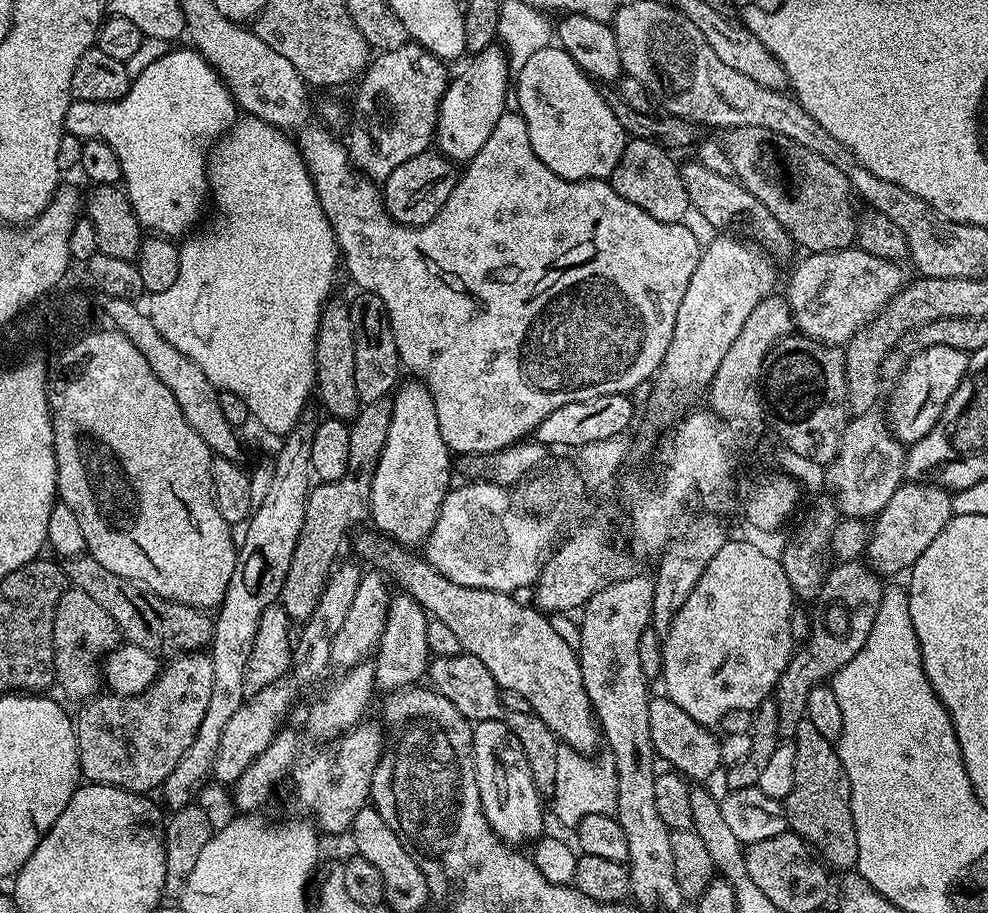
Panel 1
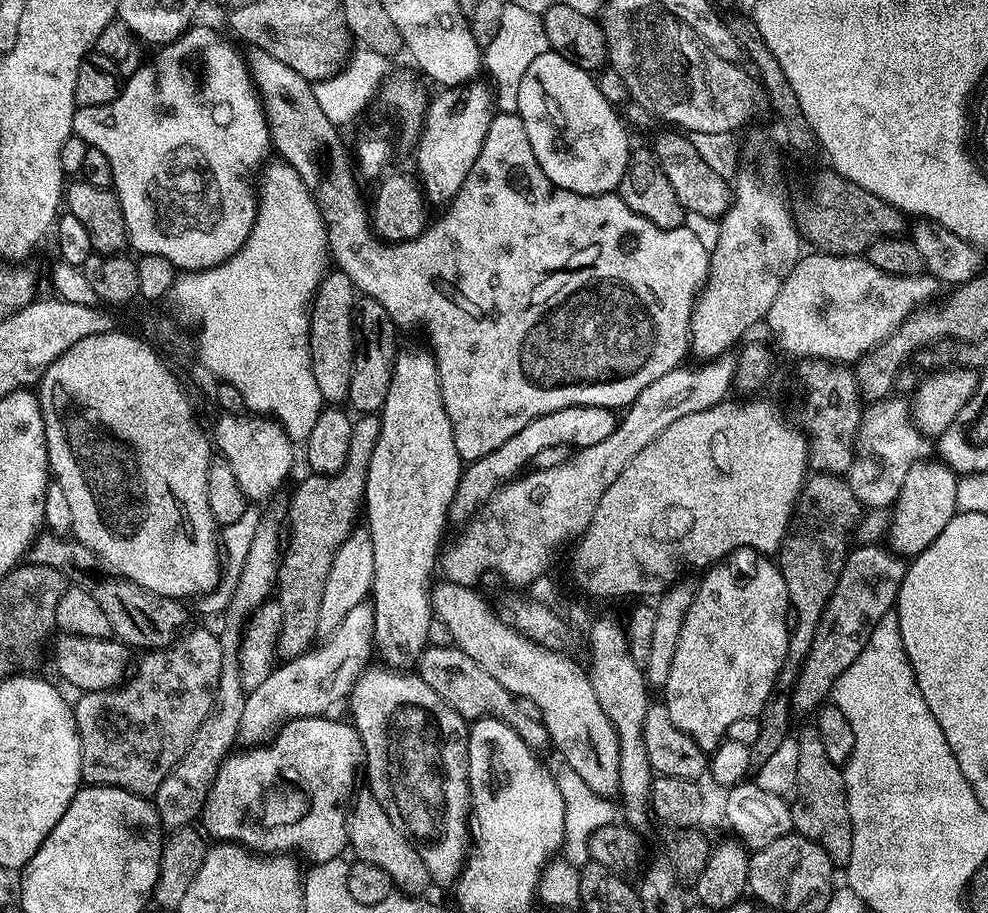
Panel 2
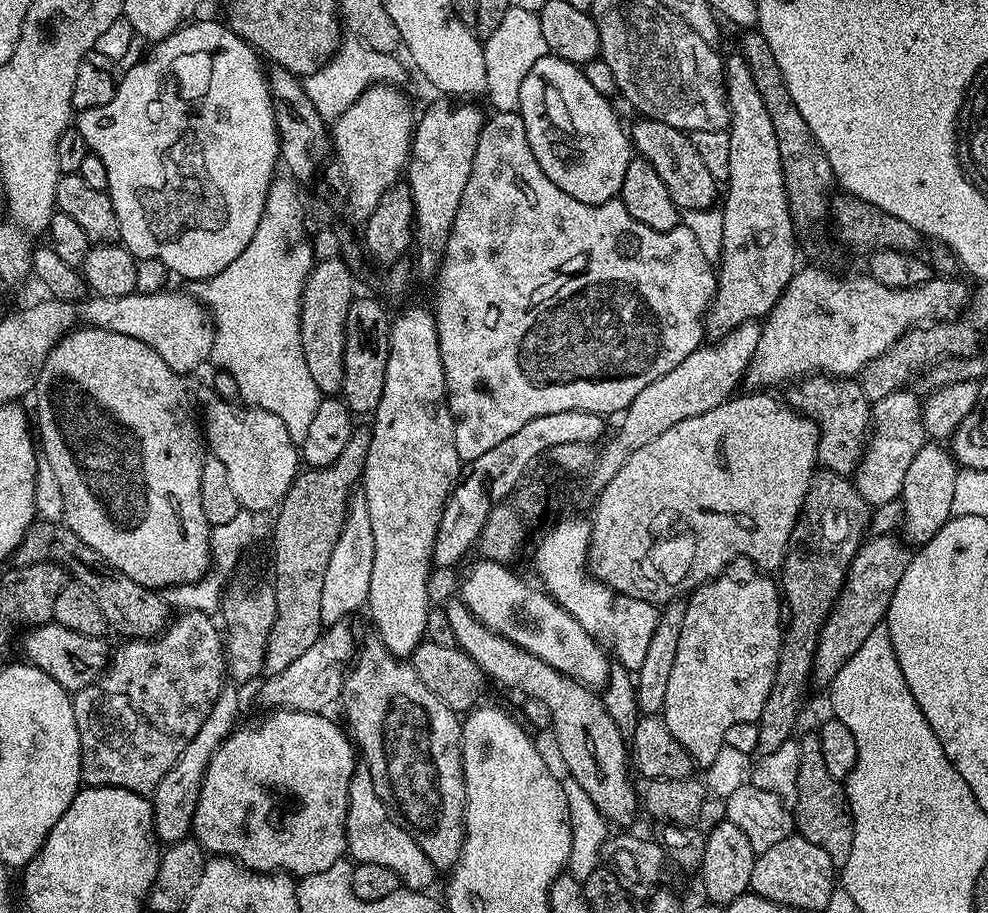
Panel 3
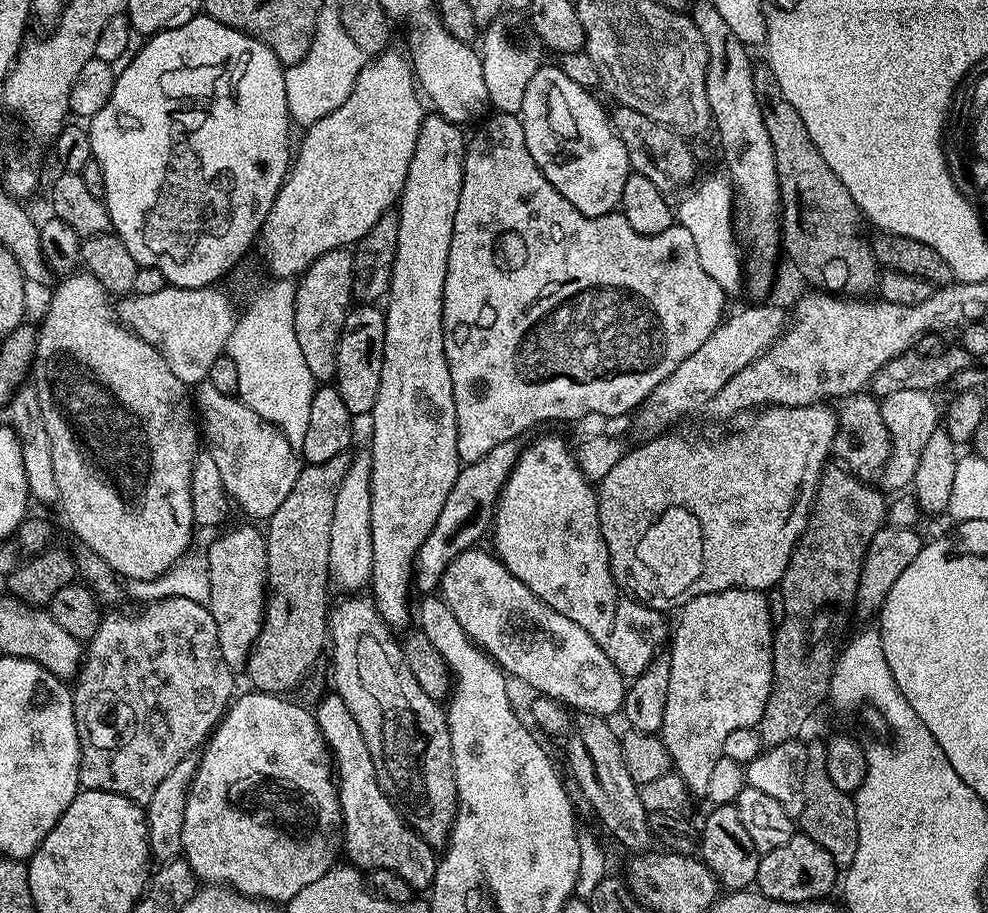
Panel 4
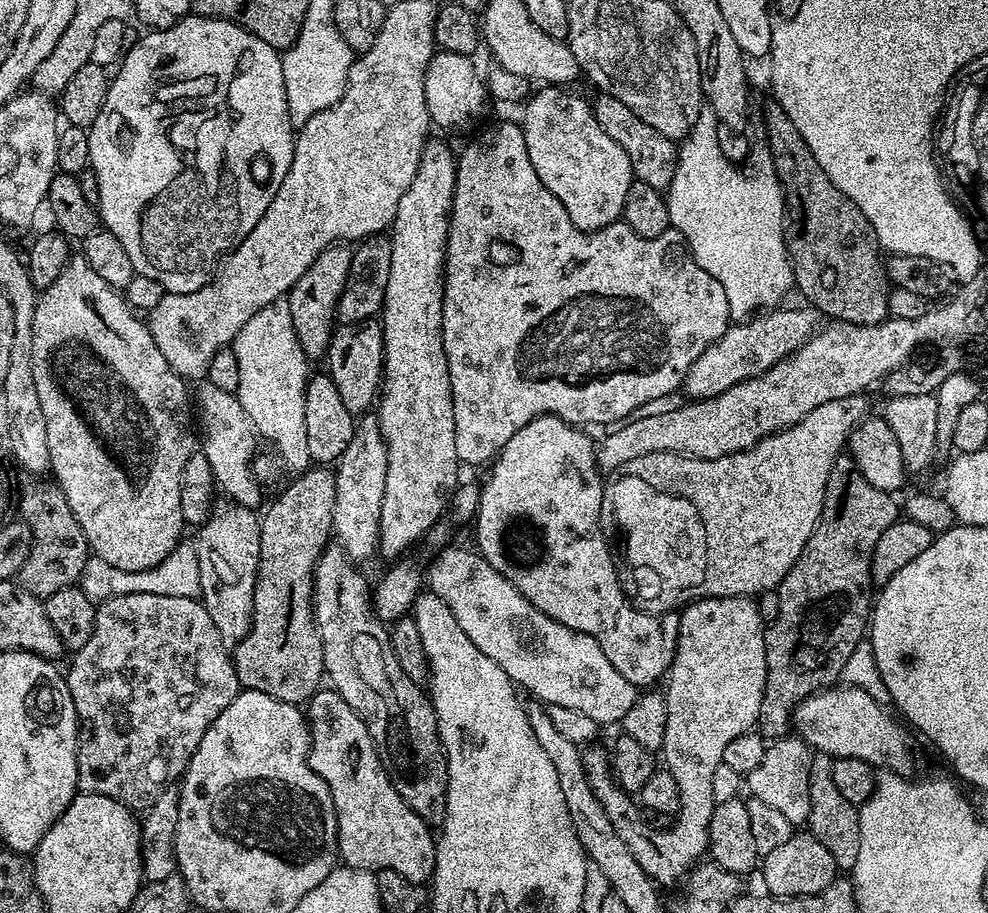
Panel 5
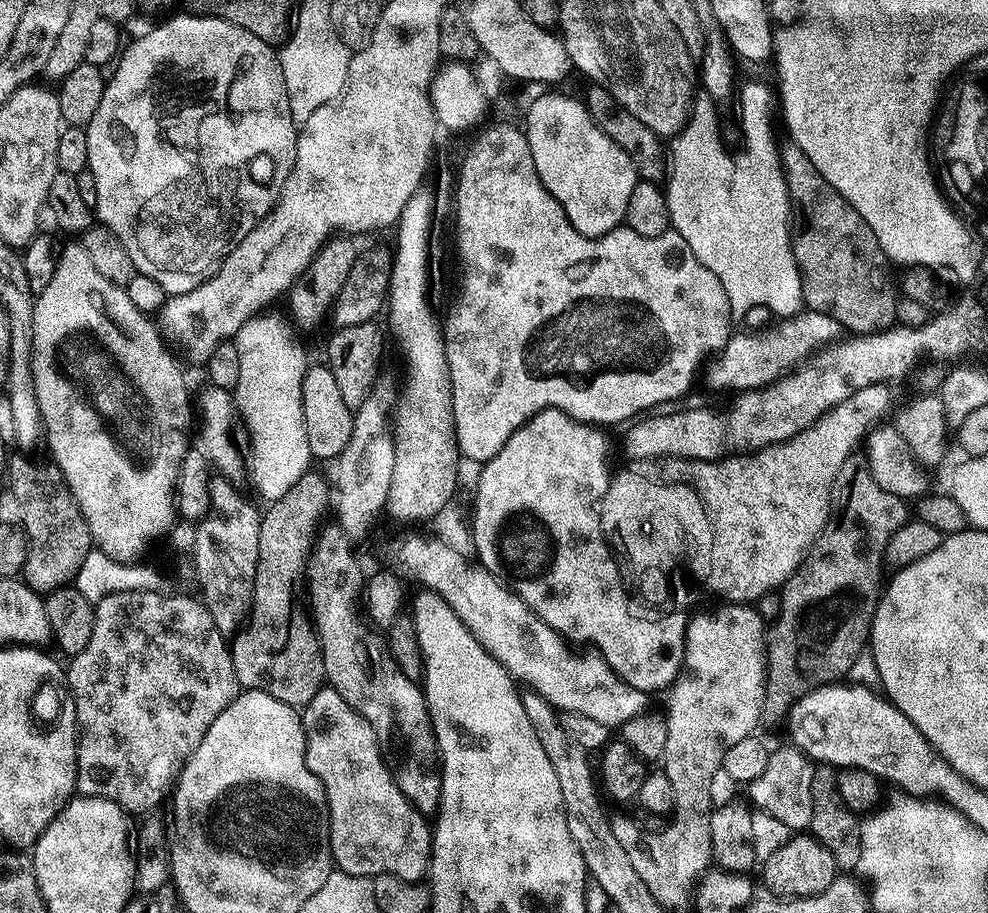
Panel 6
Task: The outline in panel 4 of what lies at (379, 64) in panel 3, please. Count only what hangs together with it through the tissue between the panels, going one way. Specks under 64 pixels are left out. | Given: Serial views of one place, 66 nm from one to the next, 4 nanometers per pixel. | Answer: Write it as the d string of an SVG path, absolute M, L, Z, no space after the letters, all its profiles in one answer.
M331 6L321 8L310 50L298 63L287 65L284 70L289 117L295 123L297 120L301 126L307 126L326 118L326 114L334 114L334 110L350 98L350 90L354 90L365 63L366 53L350 34L346 34L339 11Z

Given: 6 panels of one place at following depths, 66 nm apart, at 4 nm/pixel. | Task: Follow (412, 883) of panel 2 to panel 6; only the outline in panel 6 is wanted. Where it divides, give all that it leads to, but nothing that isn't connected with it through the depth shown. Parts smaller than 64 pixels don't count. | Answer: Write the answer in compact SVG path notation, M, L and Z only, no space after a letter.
M330 686L321 687L302 708L306 766L322 782L328 799L328 829L335 867L351 876L397 876L403 880L423 881L432 863L432 828L425 813L408 801L397 782L393 769L380 746L376 732Z

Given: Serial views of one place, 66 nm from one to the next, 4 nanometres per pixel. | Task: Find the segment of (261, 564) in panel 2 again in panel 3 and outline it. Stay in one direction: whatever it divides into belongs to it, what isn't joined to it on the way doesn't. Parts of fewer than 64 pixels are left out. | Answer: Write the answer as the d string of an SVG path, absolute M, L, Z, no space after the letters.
M225 683L210 714L206 714L206 722L202 722L198 734L194 734L194 738L188 743L186 750L182 750L176 765L168 771L166 778L162 778L162 782L158 782L155 792L150 797L156 838L161 845L167 846L179 840L185 840L191 833L194 810L198 806L198 798L208 764L214 758L216 751L224 745L224 741L236 731L241 723L240 696L236 691L238 688L235 683Z

